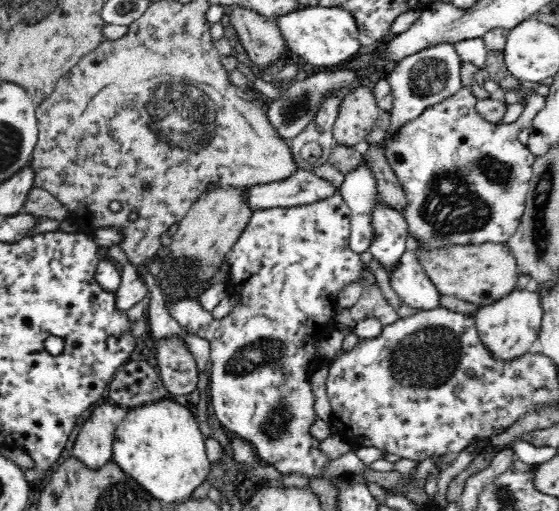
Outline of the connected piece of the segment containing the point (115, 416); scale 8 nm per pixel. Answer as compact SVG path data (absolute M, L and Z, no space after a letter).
M106 400L87 414L74 442L72 453L88 467L96 469L112 460L115 429L128 410Z

